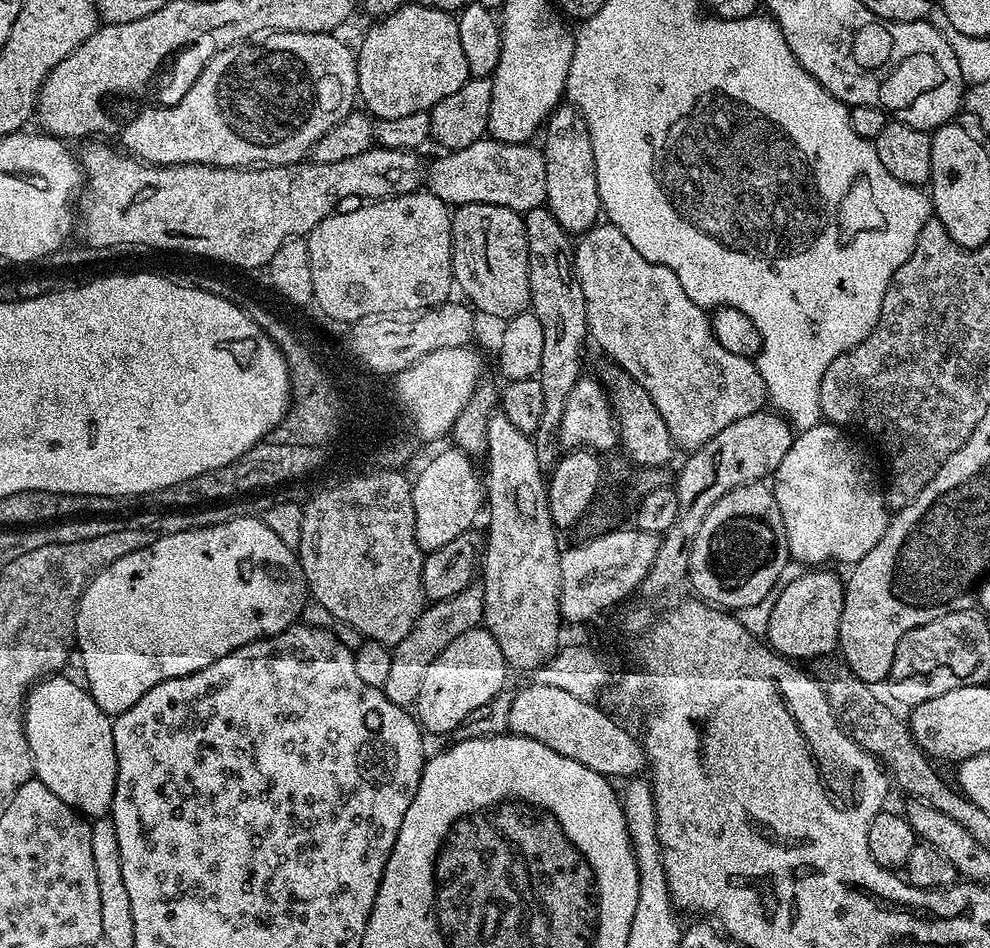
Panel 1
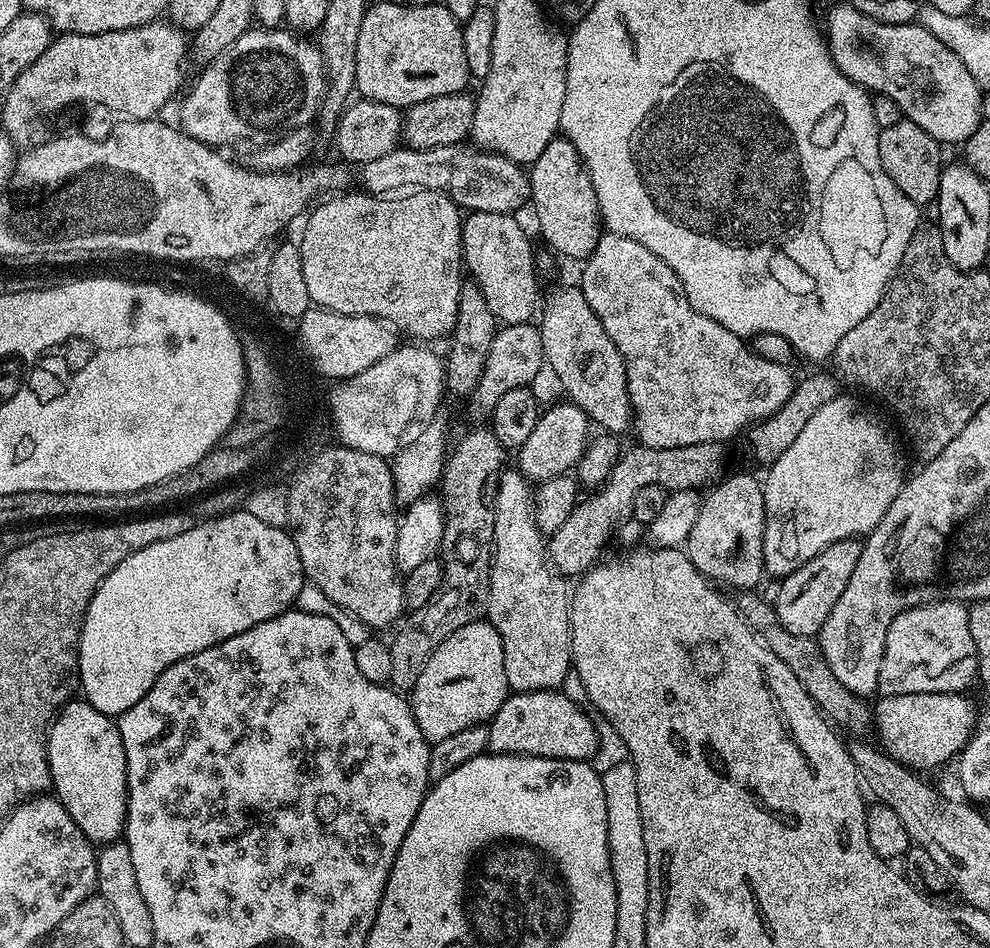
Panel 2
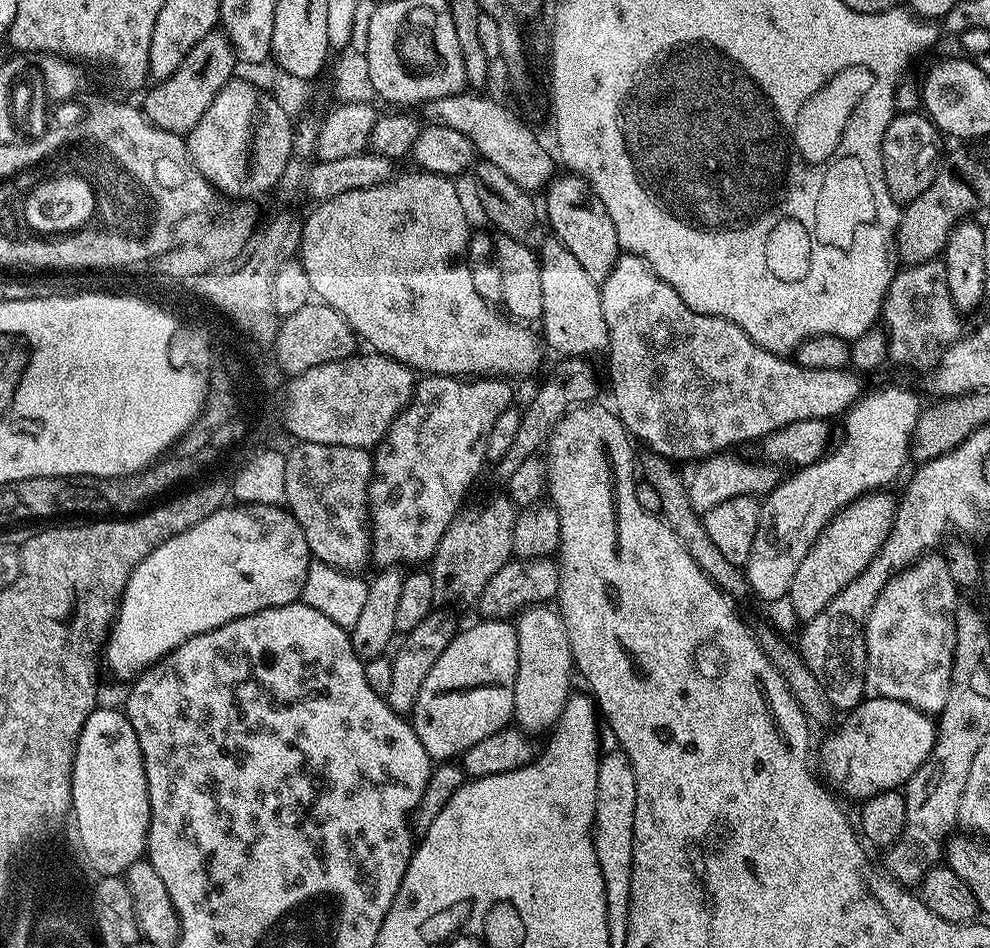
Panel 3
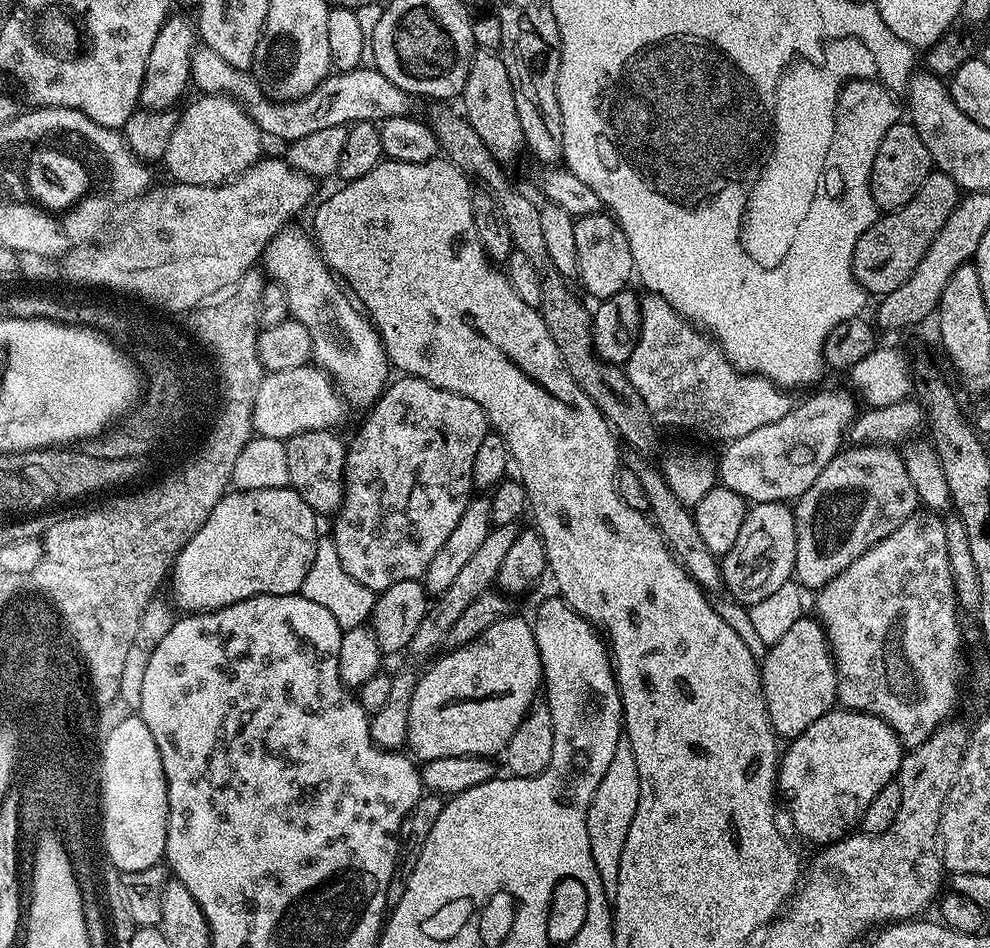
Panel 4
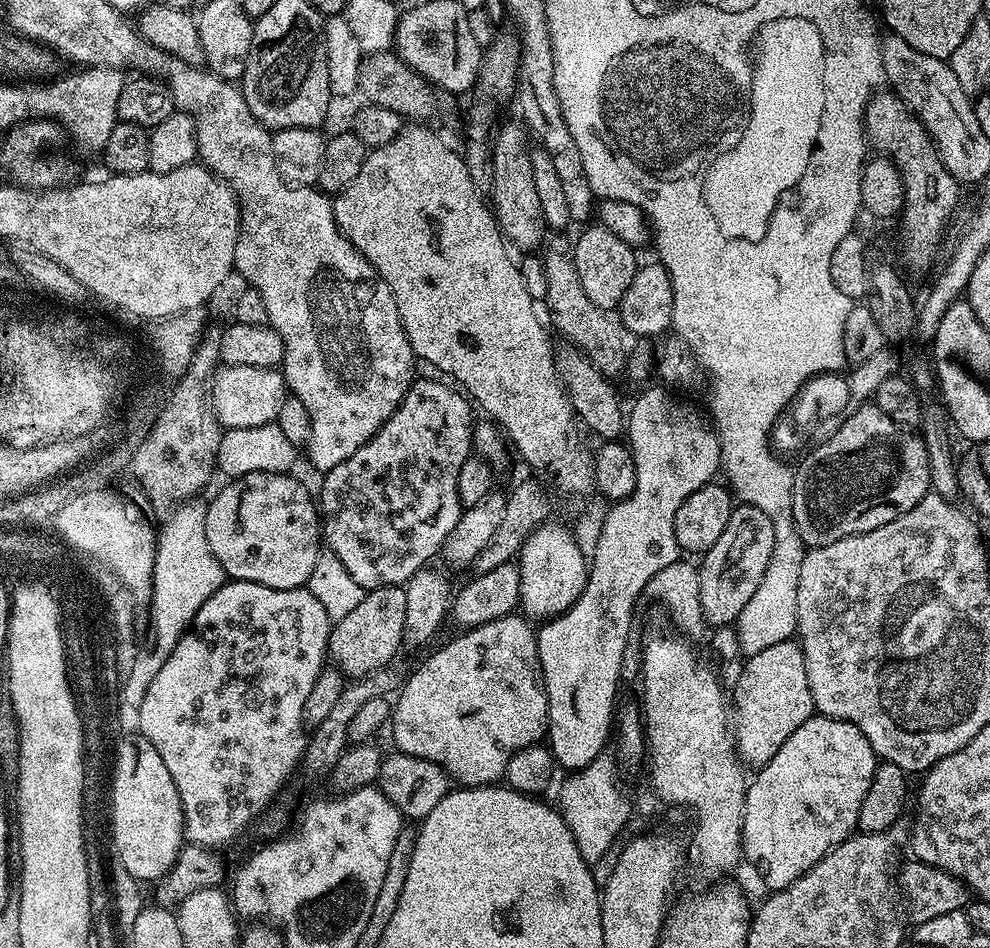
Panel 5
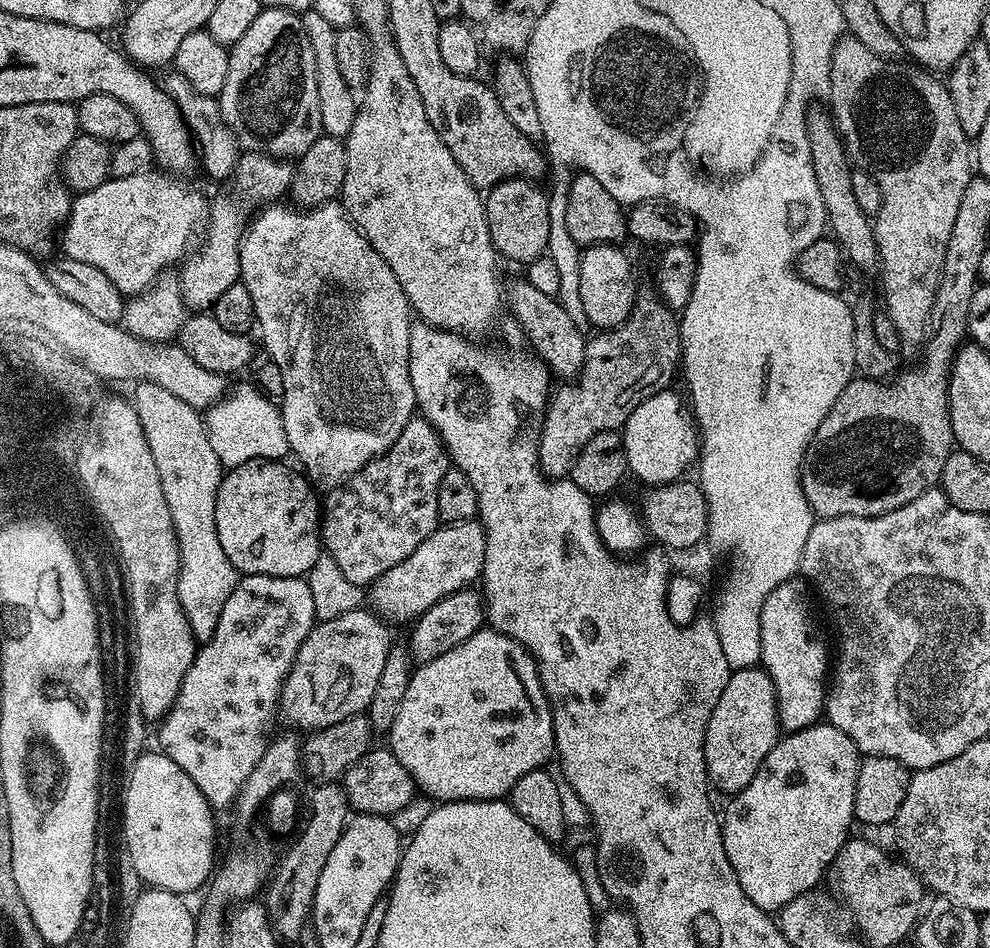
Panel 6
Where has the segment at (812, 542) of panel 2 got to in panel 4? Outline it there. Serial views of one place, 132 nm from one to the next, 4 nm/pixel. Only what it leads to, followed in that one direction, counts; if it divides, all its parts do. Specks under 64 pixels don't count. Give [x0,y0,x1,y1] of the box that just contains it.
[719,503,796,606]

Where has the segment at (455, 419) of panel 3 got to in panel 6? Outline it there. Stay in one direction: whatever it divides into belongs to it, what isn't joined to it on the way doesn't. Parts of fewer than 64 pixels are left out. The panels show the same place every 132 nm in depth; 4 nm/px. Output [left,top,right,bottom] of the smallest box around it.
[320,418,450,586]

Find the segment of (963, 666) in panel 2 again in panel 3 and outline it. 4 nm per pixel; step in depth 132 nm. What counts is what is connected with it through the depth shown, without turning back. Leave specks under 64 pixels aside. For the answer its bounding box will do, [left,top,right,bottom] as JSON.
[864,554,956,714]

